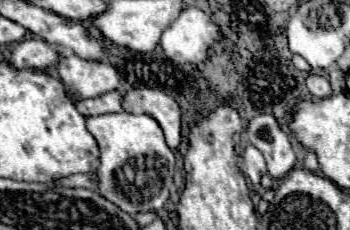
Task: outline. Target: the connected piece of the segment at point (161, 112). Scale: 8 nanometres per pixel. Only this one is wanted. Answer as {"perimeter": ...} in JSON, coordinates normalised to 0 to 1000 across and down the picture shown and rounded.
{"perimeter":[[[389,383],[354,409],[354,478],[434,504],[469,565],[474,626],[503,652],[520,617],[520,487],[497,426],[440,383]]]}

